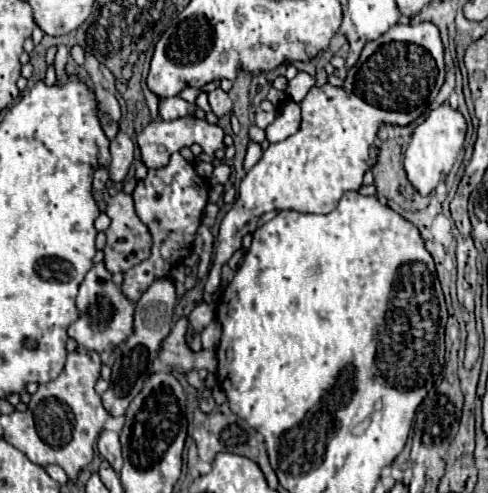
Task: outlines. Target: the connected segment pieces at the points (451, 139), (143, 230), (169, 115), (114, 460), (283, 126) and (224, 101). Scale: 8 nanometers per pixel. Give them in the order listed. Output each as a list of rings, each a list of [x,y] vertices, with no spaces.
[[[440,105],[436,111],[428,115],[428,119],[422,125],[416,127],[412,141],[404,153],[404,171],[408,181],[420,195],[424,197],[430,195],[438,187],[438,183],[446,179],[446,175],[450,173],[452,165],[458,159],[464,135],[466,135],[466,121],[462,113],[458,109],[452,109],[450,105]]]
[[[96,167],[94,169],[94,191],[98,195],[102,195],[102,199],[106,201],[106,215],[112,219],[110,227],[106,229],[106,247],[104,247],[104,263],[106,269],[110,273],[124,273],[130,267],[142,263],[144,259],[150,257],[150,247],[152,247],[152,237],[148,233],[148,227],[138,219],[136,211],[134,211],[134,201],[130,195],[126,193],[116,193],[114,197],[108,195],[106,191],[106,181],[108,181],[108,171],[106,167]]]
[[[180,97],[162,99],[158,105],[158,117],[164,121],[172,121],[172,119],[188,117],[188,115],[194,115],[194,105],[190,105],[188,101],[184,101]]]
[[[102,429],[100,437],[98,437],[98,451],[100,455],[114,467],[114,471],[118,473],[122,467],[122,455],[120,455],[120,441],[118,441],[118,433]]]
[[[292,99],[284,101],[280,107],[278,117],[274,119],[274,123],[270,123],[266,127],[266,139],[270,143],[278,143],[284,141],[286,137],[294,135],[300,127],[300,105],[294,103]]]
[[[222,89],[210,91],[208,93],[208,103],[210,103],[210,107],[212,107],[212,111],[214,111],[216,117],[222,117],[222,115],[226,115],[226,113],[232,111],[232,99]]]

